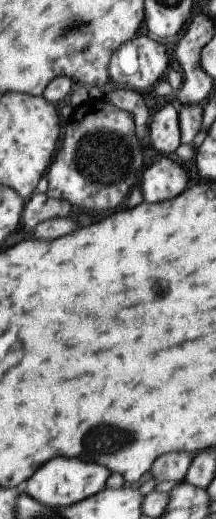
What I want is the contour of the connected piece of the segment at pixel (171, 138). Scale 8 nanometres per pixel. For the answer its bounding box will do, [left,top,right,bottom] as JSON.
[149,103,180,155]

